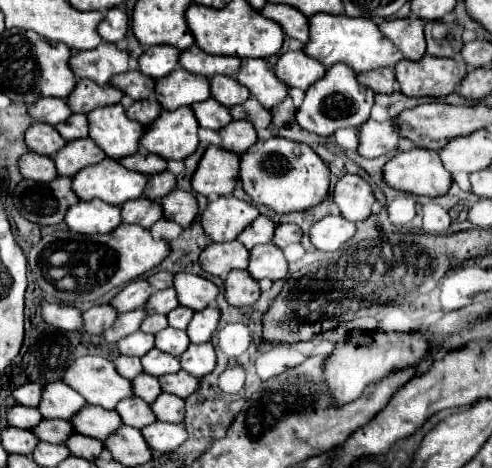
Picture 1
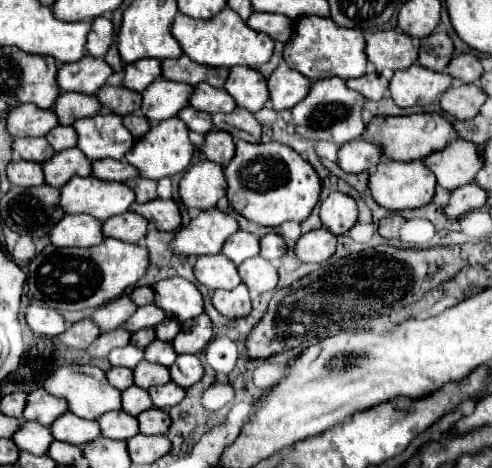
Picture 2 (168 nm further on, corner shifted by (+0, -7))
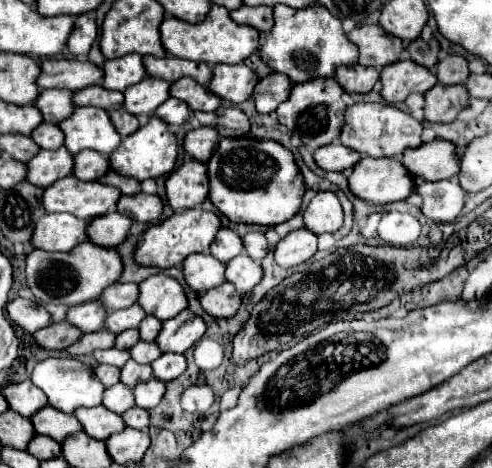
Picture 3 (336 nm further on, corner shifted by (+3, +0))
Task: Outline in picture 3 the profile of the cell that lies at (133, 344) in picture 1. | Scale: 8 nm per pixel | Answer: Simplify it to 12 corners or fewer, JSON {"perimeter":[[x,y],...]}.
{"perimeter":[[117,348],[93,352],[99,364],[123,368],[131,358],[127,350]]}

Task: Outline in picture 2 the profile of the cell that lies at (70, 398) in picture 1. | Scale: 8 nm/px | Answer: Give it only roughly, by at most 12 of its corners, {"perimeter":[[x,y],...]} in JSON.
{"perimeter":[[46,389],[28,393],[24,419],[50,427],[68,411]]}

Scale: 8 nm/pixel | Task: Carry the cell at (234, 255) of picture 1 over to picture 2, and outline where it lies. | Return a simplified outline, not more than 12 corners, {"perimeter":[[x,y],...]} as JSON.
{"perimeter":[[204,255],[194,265],[196,279],[208,287],[240,285],[238,267],[226,255]]}

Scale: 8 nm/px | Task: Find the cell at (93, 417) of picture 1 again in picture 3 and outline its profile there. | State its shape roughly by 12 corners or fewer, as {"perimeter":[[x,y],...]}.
{"perimeter":[[43,406],[31,416],[37,434],[57,442],[81,430],[73,414]]}

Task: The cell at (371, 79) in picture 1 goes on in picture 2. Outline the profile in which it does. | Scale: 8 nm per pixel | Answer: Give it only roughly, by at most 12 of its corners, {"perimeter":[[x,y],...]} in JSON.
{"perimeter":[[370,71],[364,77],[348,79],[346,85],[366,99],[380,101],[388,79]]}

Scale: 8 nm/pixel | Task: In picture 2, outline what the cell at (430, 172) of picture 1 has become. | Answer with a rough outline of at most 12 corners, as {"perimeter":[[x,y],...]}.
{"perimeter":[[388,161],[370,173],[374,201],[390,211],[432,203],[424,161]]}

